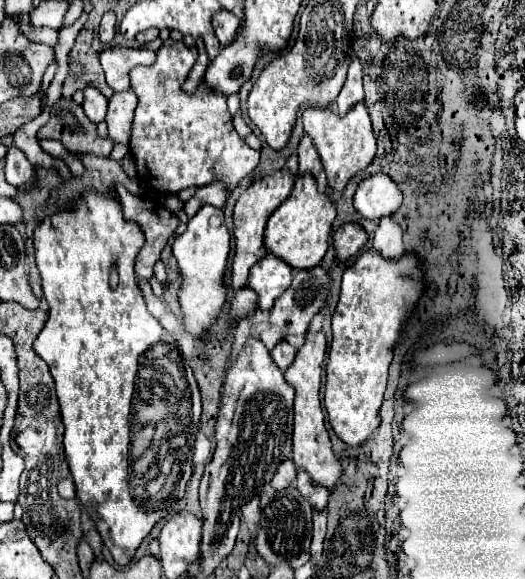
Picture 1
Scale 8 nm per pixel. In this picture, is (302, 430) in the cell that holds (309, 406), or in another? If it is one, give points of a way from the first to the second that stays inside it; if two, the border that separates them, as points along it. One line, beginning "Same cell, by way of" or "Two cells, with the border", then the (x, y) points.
Same cell, by way of (305, 418)

